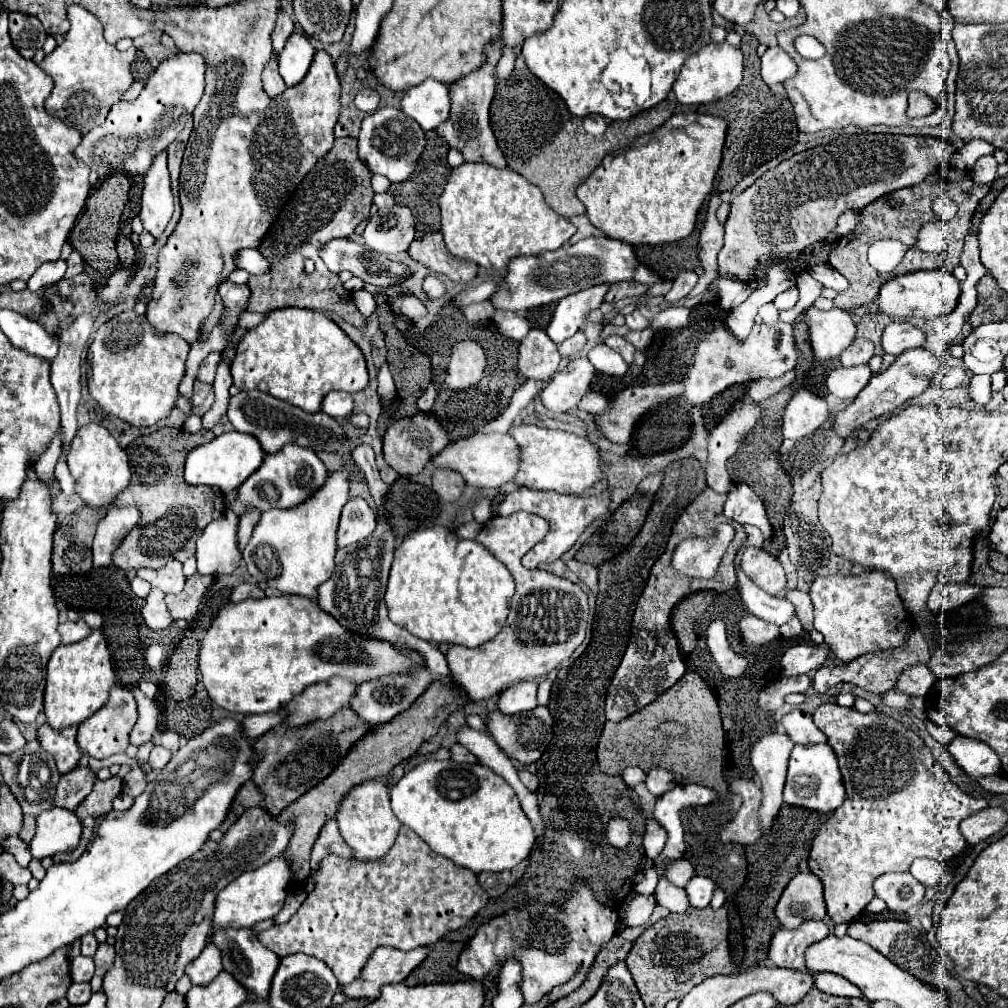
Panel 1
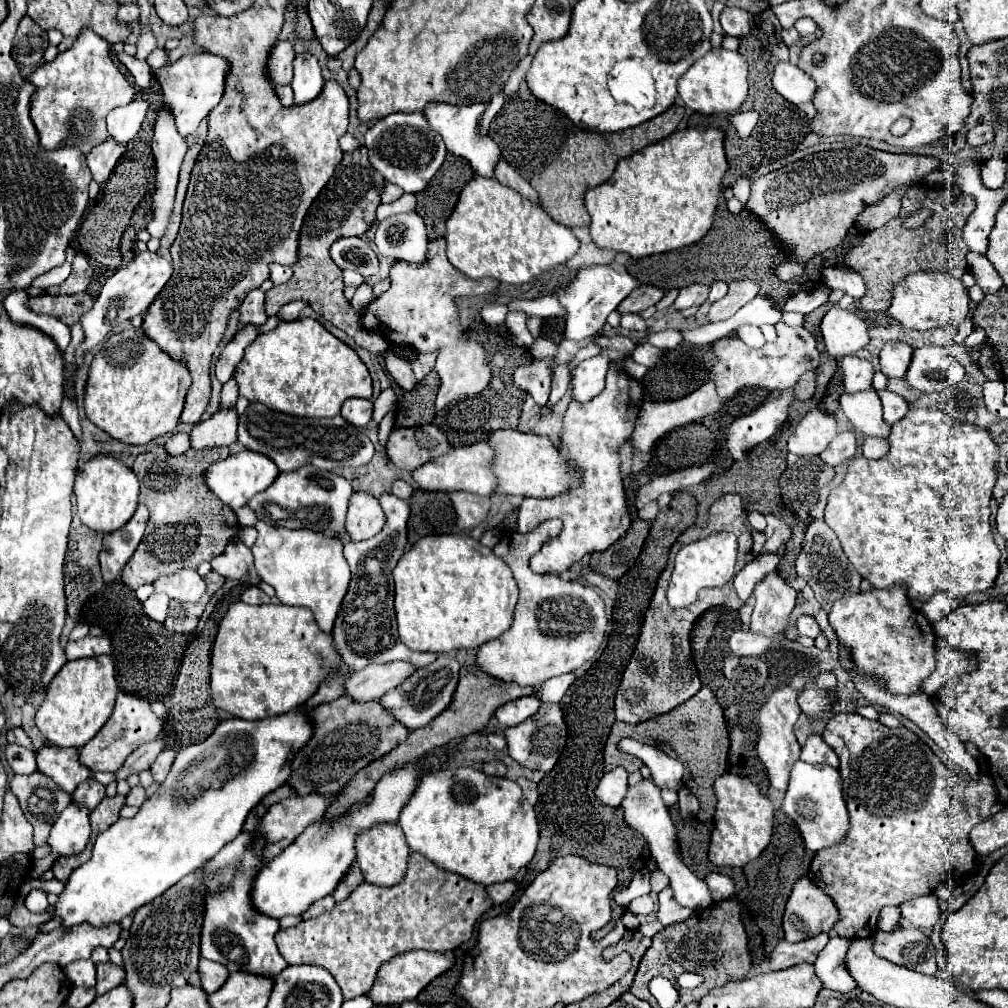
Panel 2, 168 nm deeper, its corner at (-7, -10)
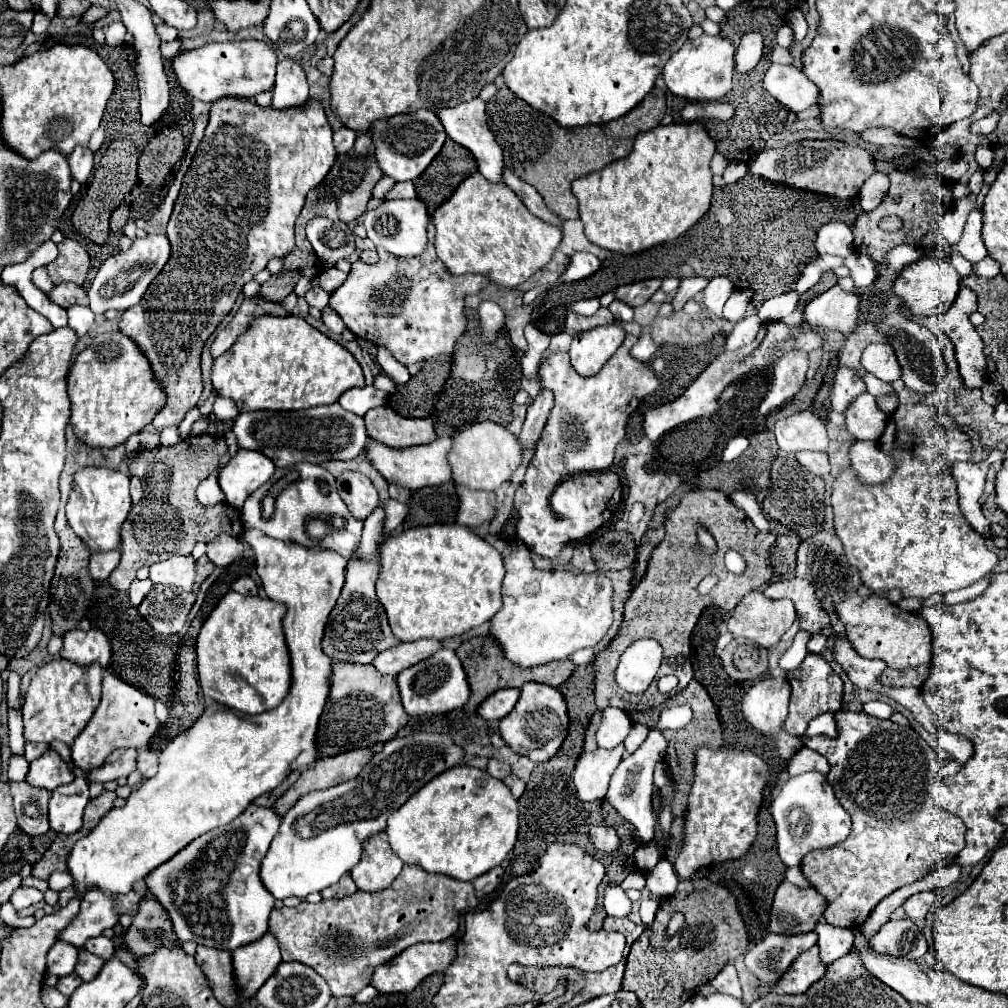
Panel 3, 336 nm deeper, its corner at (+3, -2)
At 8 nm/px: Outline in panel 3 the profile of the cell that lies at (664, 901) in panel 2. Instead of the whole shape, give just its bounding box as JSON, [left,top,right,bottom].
[640,900,660,926]

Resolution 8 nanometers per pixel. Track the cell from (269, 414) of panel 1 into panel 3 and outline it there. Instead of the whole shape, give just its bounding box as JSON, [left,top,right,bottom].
[234,402,368,468]

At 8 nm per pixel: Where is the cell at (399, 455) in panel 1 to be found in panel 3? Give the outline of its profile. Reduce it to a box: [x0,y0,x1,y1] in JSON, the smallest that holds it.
[366,406,436,448]

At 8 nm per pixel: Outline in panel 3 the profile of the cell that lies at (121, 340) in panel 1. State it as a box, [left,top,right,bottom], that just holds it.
[68,332,166,448]

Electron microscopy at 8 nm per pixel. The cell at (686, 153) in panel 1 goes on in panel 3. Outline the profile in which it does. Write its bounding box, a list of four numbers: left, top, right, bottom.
[572,122,716,256]

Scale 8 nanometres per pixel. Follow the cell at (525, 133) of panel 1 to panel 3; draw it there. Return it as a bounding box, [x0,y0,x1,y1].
[486,78,666,218]

